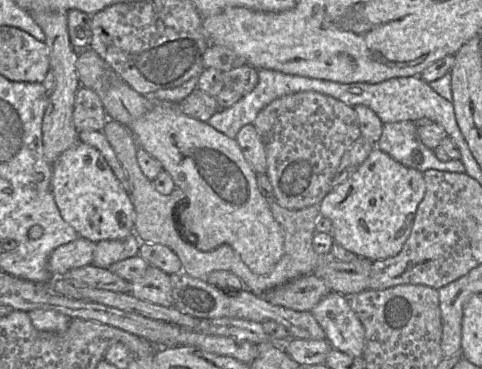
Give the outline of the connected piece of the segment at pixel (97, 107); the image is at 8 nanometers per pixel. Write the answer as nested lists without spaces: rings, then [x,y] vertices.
[[[80,86],[76,93],[73,122],[79,132],[84,130],[103,131],[109,120],[104,106],[93,90]]]

